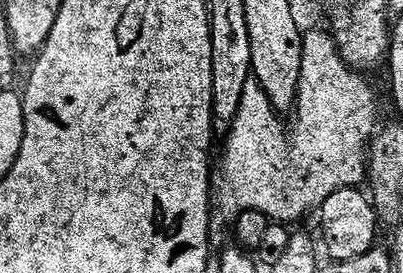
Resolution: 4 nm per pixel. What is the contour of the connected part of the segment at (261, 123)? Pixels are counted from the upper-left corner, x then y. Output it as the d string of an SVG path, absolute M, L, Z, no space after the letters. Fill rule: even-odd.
M308 28L303 31L303 68L299 76L296 97L298 116L287 130L285 124L276 116L277 111L270 103L261 84L253 78L244 84L241 106L238 107L238 113L232 121L232 128L235 128L235 134L240 136L244 144L242 154L244 164L246 160L248 172L238 178L239 165L223 163L221 167L224 180L215 179L210 187L210 206L213 212L210 218L211 247L223 247L228 240L224 222L233 223L246 212L258 212L271 223L292 226L292 223L298 221L312 204L310 182L313 177L322 190L323 197L326 198L329 198L332 193L339 192L340 189L357 187L357 183L363 180L366 174L364 142L369 140L376 128L372 98L366 91L366 82L361 77L363 75L342 60L333 35L327 29L324 30Z

